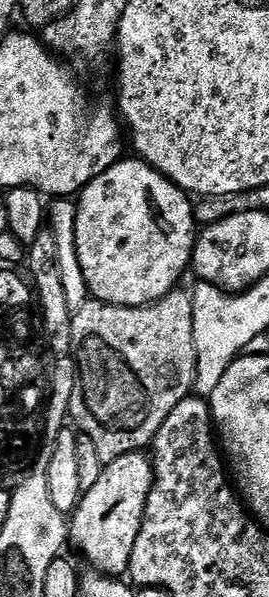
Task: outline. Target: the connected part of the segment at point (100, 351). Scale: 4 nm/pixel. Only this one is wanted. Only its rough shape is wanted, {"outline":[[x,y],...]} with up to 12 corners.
{"outline":[[192,294],[87,299],[70,420],[109,463],[192,396]]}

